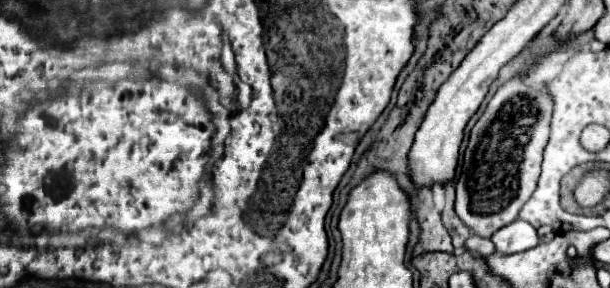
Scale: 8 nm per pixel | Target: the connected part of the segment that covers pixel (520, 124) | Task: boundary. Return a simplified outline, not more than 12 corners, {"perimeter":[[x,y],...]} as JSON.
{"perimeter":[[511,78],[471,130],[457,216],[491,238],[535,192],[551,94]]}

